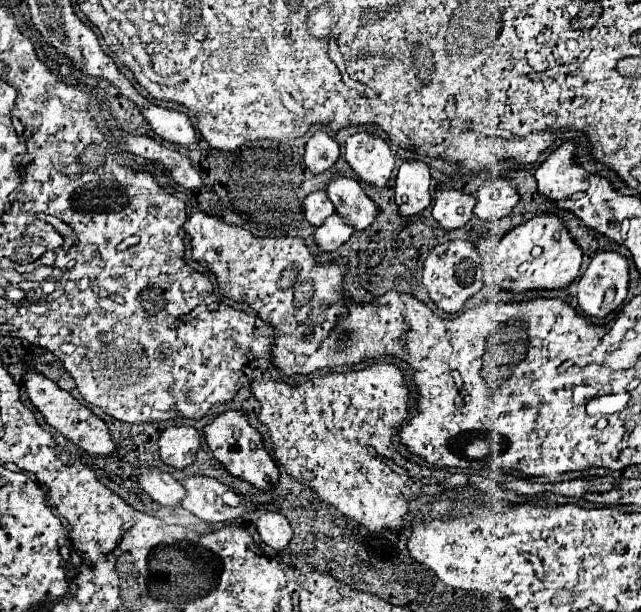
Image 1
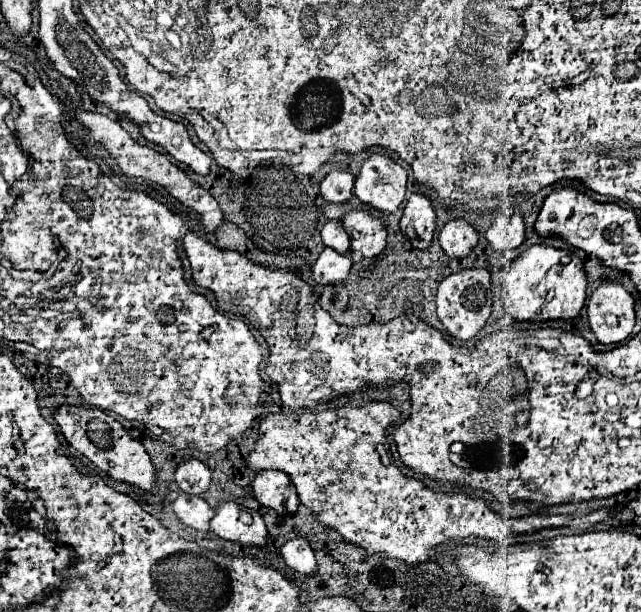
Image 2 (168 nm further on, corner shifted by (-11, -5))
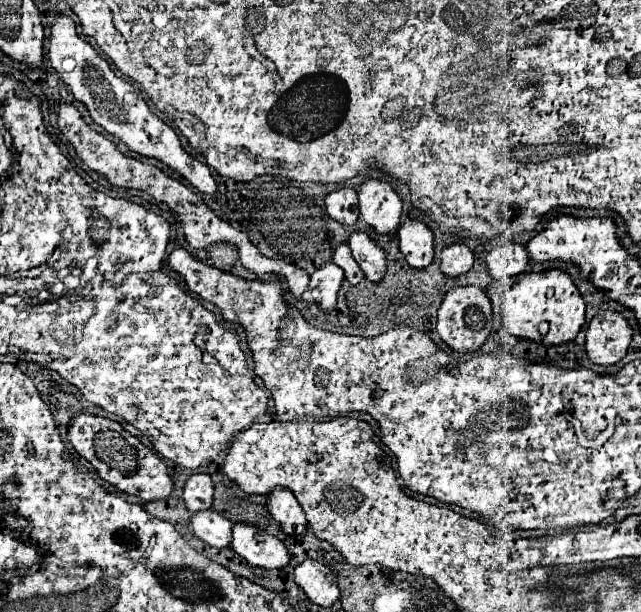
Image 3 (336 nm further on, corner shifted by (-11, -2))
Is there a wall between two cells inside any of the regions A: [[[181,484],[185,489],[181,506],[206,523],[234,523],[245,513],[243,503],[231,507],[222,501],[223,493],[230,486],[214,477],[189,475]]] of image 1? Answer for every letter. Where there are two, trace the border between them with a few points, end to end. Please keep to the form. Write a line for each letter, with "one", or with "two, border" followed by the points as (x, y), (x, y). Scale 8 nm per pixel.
A: one

